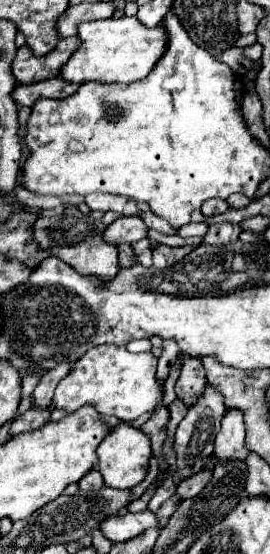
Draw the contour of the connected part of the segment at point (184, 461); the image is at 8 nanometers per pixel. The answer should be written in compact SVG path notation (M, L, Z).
M206 385L206 391L204 391L204 395L200 397L200 401L198 401L194 407L188 409L186 417L182 419L182 423L180 423L178 429L176 429L176 435L174 435L176 471L174 471L174 475L172 475L170 479L166 479L166 481L156 489L156 493L154 493L154 497L150 499L150 505L148 505L150 511L156 511L166 499L170 499L170 497L176 493L176 487L178 487L184 479L188 479L188 477L192 477L192 475L196 475L196 473L200 473L200 471L204 469L204 459L212 455L214 439L216 439L216 433L220 431L220 421L222 421L224 415L226 415L226 407L224 407L222 395L220 395L214 387Z

